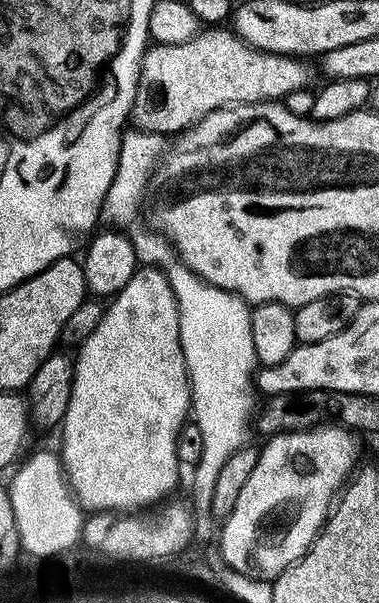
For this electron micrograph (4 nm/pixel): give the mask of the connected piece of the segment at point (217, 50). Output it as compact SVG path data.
M206 29L194 39L189 39L180 44L154 43L153 45L147 46L144 57L142 58L142 68L138 74L138 97L132 115L135 120L138 118L137 126L141 128L141 130L152 131L155 135L161 135L163 137L169 137L169 135L174 137L185 131L187 127L193 127L194 124L200 122L205 115L208 115L221 107L235 107L238 103L269 103L271 101L282 101L285 100L286 96L303 90L303 88L309 84L306 82L310 79L310 71L302 63L305 62L298 57L273 55L267 51L258 51L254 47L249 47L243 39L238 38L233 30L230 29Z

